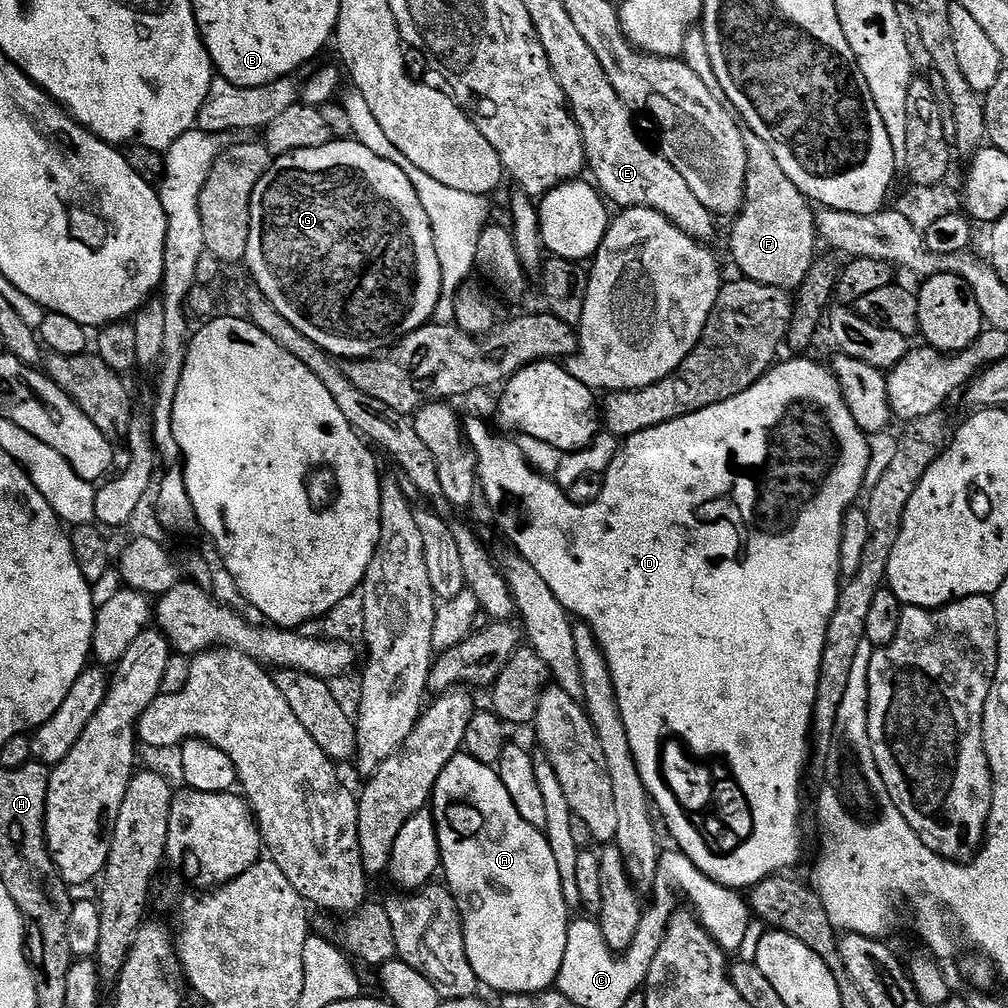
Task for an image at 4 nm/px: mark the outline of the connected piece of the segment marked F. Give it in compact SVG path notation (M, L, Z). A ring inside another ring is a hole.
M755 138L746 139L748 169L744 205L732 224L732 260L740 267L739 275L745 280L795 290L810 274L810 266L818 259L818 233L814 208L807 196L786 178L786 170L778 166L778 158Z

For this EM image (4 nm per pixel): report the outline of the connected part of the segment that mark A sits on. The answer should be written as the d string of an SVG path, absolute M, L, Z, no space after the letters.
M467 754L450 758L446 770L438 774L430 811L438 834L442 880L460 911L466 958L474 966L477 981L493 988L496 994L533 996L535 992L549 991L562 970L562 958L566 958L570 909L562 894L558 862L554 862L547 835L518 814L506 786L502 786L499 771Z

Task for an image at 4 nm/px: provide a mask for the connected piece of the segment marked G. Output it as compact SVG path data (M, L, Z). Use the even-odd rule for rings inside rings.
M334 138L326 146L314 146L310 150L287 152L285 156L277 156L273 159L272 165L266 170L266 174L262 174L258 186L254 186L254 194L250 202L250 242L246 246L243 263L245 265L248 264L248 272L252 275L251 283L255 287L260 288L262 294L266 294L266 298L274 306L274 310L278 310L278 314L282 314L282 318L286 318L286 322L290 322L290 326L302 330L302 334L306 334L306 338L310 338L310 342L314 342L322 350L329 352L333 358L344 356L343 359L345 361L363 360L367 357L387 352L389 348L399 344L400 341L407 338L414 330L418 330L422 325L429 323L432 320L434 310L438 306L440 297L445 295L442 290L442 266L438 266L438 250L434 250L434 234L430 226L430 218L426 214L426 209L422 207L422 201L418 198L418 190L414 190L414 182L410 182L406 170L394 166L394 162L390 162L386 158L378 158L378 154L374 154L374 150L366 150L366 146L359 144L355 138L347 140Z

